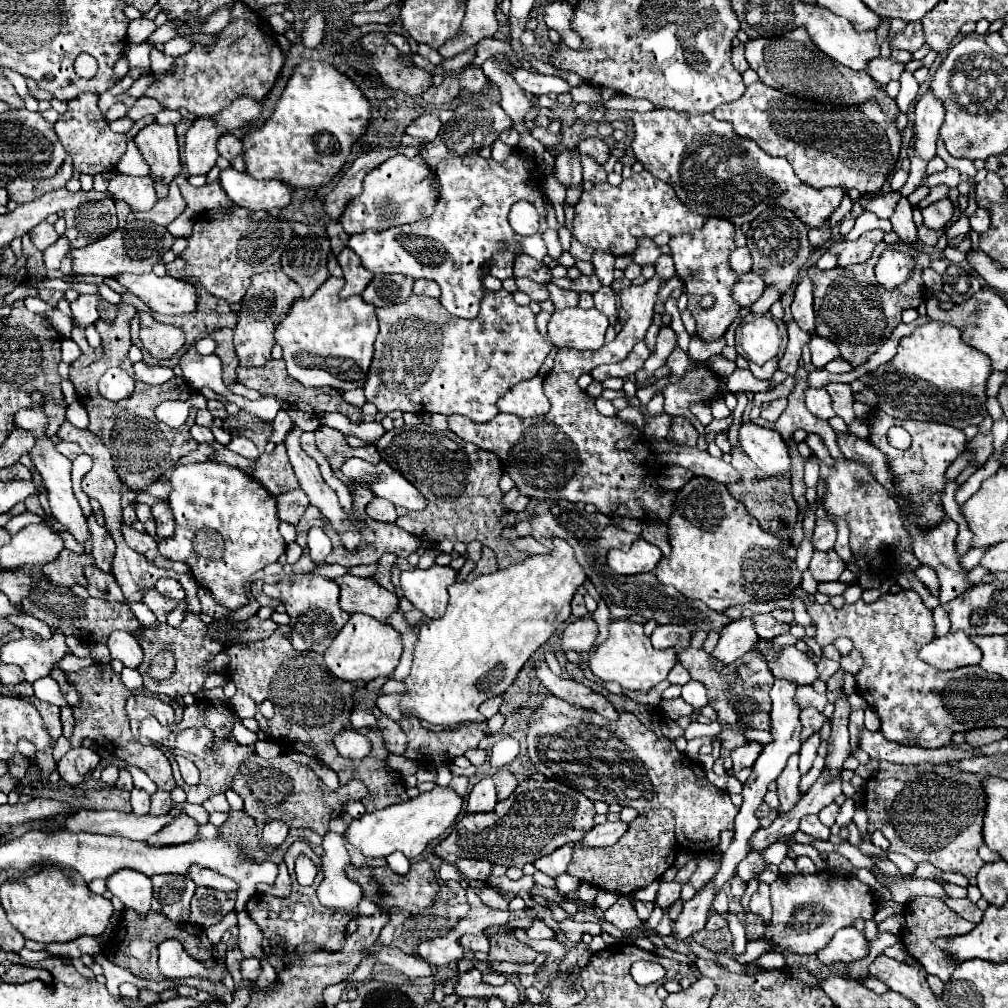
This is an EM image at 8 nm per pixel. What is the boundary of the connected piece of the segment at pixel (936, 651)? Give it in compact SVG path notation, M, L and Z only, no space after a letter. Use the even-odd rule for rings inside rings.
M958 631L936 637L928 645L924 645L920 649L920 657L938 669L958 669L966 665L978 665L982 653L966 633Z

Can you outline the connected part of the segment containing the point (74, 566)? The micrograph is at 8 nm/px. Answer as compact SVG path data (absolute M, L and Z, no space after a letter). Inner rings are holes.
M64 549L58 555L58 567L56 561L52 561L50 565L44 565L44 577L52 583L52 585L60 585L60 587L72 587L76 583L86 587L86 577L84 577L84 567L95 565L94 558L90 553L84 555L76 555L68 549Z

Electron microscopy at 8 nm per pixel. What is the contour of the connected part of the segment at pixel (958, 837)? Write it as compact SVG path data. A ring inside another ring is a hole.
M880 763L880 769L874 777L868 779L864 787L864 809L868 813L868 833L874 833L876 829L884 833L884 837L890 841L890 851L900 853L908 859L912 859L916 865L928 861L936 865L942 871L960 873L968 879L974 879L978 875L978 869L984 865L984 861L978 857L978 847L982 841L982 817L984 817L984 791L982 791L982 775L964 773L960 769L948 767L948 765L892 765L892 763Z

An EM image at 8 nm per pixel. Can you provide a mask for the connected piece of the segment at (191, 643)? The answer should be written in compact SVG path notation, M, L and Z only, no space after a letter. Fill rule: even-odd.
M188 613L188 615L184 617L184 621L182 621L180 627L170 627L168 623L158 623L158 621L156 621L156 627L154 627L154 629L146 629L146 627L142 625L142 629L138 629L138 633L132 633L132 635L138 639L140 647L144 649L144 661L142 661L142 665L138 667L138 671L140 671L140 675L142 675L142 679L144 679L144 687L146 687L148 691L152 691L152 693L168 695L168 697L172 697L172 699L176 699L176 697L180 697L180 695L186 695L186 693L192 693L192 695L194 695L194 693L202 691L202 683L204 683L204 679L208 677L208 673L202 673L202 671L200 671L200 665L202 665L204 661L212 661L212 659L222 651L222 645L214 645L214 643L210 641L210 637L208 637L208 633L206 633L206 625L204 625L202 619L200 619L198 615L194 615L194 613ZM160 649L172 649L172 651L174 651L174 657L176 657L176 677L170 677L168 683L156 683L156 681L152 681L152 679L146 675L152 657L154 657Z

